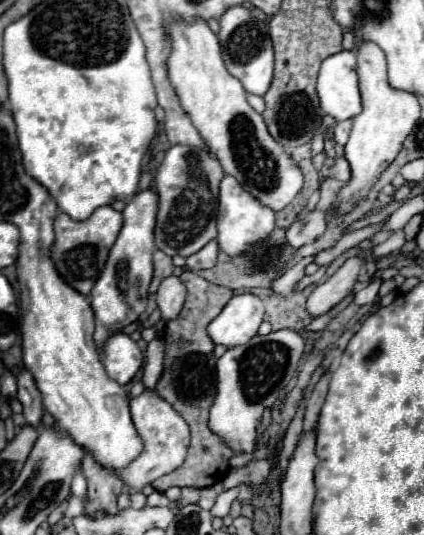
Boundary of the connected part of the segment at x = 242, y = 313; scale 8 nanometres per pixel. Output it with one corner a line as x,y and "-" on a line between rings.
251,293
233,295
223,311
209,323
207,333
215,345
227,349
249,343
263,321
265,307
259,297

